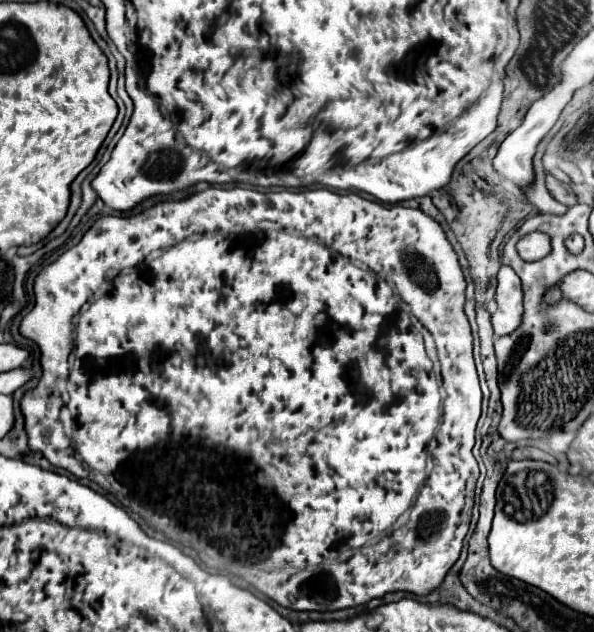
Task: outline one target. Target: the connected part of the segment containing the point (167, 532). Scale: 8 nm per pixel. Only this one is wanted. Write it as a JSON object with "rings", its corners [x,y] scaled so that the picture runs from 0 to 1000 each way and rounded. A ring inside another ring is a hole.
{"rings":[[[355,294],[345,299],[345,302],[338,302],[338,305],[328,305],[328,309],[315,312],[315,315],[308,315],[308,318],[268,321],[268,324],[261,324],[261,328],[254,328],[254,331],[247,331],[244,337],[234,337],[234,340],[227,340],[227,343],[170,343],[170,347],[163,347],[163,350],[153,356],[153,362],[140,372],[140,378],[136,378],[126,391],[120,391],[116,397],[109,397],[93,416],[79,419],[79,422],[62,435],[62,441],[59,441],[59,486],[56,486],[56,492],[52,492],[49,498],[39,502],[35,517],[32,517],[35,530],[56,536],[56,540],[62,543],[67,557],[69,552],[72,552],[72,524],[120,527],[120,536],[123,536],[123,521],[126,521],[123,502],[126,502],[126,498],[133,495],[133,489],[146,479],[146,470],[160,467],[167,457],[170,457],[170,470],[150,483],[150,489],[136,498],[133,514],[130,514],[130,552],[126,552],[130,571],[126,571],[126,581],[123,581],[120,593],[116,593],[116,562],[113,562],[106,571],[99,571],[99,565],[93,565],[93,571],[72,571],[67,563],[72,600],[67,600],[64,609],[57,614],[59,628],[72,628],[74,616],[86,612],[88,617],[93,609],[96,611],[99,606],[114,608],[114,597],[120,597],[120,603],[116,603],[120,609],[116,609],[114,628],[120,625],[120,644],[126,644],[126,647],[123,647],[123,653],[126,653],[123,663],[130,666],[126,698],[130,698],[130,714],[133,714],[133,720],[140,723],[140,729],[143,729],[146,736],[140,736],[133,726],[123,723],[120,698],[109,691],[109,685],[106,685],[106,669],[99,666],[99,647],[103,647],[103,644],[96,644],[82,628],[79,628],[79,631],[52,631],[52,622],[56,622],[56,616],[52,616],[42,622],[42,628],[39,628],[39,634],[35,634],[35,650],[39,650],[39,657],[42,657],[42,682],[45,682],[45,688],[49,688],[49,707],[52,707],[56,714],[69,714],[72,723],[76,723],[86,736],[106,739],[106,742],[113,742],[116,748],[123,748],[123,752],[133,755],[133,758],[136,758],[136,755],[150,755],[150,758],[157,755],[153,759],[160,761],[172,772],[180,774],[184,780],[190,780],[190,786],[194,786],[207,802],[214,802],[214,805],[234,812],[234,815],[247,824],[247,831],[254,831],[261,840],[274,843],[278,850],[285,850],[285,853],[291,853],[291,856],[298,856],[298,859],[305,859],[305,862],[322,862],[322,866],[338,878],[338,884],[348,881],[348,878],[345,878],[348,872],[362,872],[362,875],[369,875],[369,881],[382,884],[386,891],[412,894],[412,897],[416,897],[416,913],[433,913],[433,910],[439,910],[439,907],[456,907],[456,903],[476,907],[480,900],[487,900],[487,903],[493,900],[493,907],[460,913],[460,922],[446,922],[446,919],[443,919],[443,922],[426,922],[426,929],[436,932],[443,941],[449,941],[453,948],[460,948],[460,951],[466,951],[470,957],[487,960],[487,964],[500,964],[500,967],[564,967],[564,964],[581,964],[581,960],[598,960],[598,957],[618,954],[618,951],[625,951],[628,945],[645,945],[645,941],[655,938],[655,935],[689,935],[689,938],[699,938],[699,941],[719,941],[726,932],[736,932],[736,929],[742,926],[749,907],[753,907],[753,903],[759,900],[759,894],[769,888],[769,881],[773,881],[773,875],[776,875],[776,866],[779,866],[779,853],[783,853],[783,847],[786,847],[786,840],[790,840],[793,805],[796,805],[796,786],[800,786],[800,761],[803,761],[803,755],[808,752],[803,729],[800,729],[793,710],[796,710],[796,704],[800,704],[800,672],[803,672],[806,657],[810,657],[810,616],[806,616],[803,587],[800,587],[800,574],[796,574],[796,533],[793,533],[793,517],[790,517],[786,498],[783,498],[783,492],[779,492],[779,483],[783,483],[783,441],[779,441],[776,422],[773,422],[773,416],[769,416],[769,403],[766,403],[759,384],[753,381],[753,375],[749,375],[749,369],[746,369],[746,362],[742,362],[742,356],[739,356],[736,350],[729,350],[722,340],[715,340],[715,337],[705,334],[705,331],[685,331],[685,328],[668,328],[668,324],[665,324],[665,328],[648,328],[648,324],[641,324],[641,321],[635,321],[635,318],[611,315],[611,312],[598,309],[598,304],[571,309],[571,305],[564,305],[549,297],[534,297],[500,304],[476,299],[470,304],[433,305],[428,299],[406,297],[401,294],[387,299]],[[453,347],[463,347],[476,366],[453,366],[453,369],[436,369],[436,372],[426,369],[426,372],[423,372],[423,366],[433,362],[433,353],[436,353],[436,350],[453,350]],[[399,356],[409,356],[409,362],[412,362],[419,372],[416,372],[416,369],[412,369],[412,372],[399,372],[399,375],[372,375],[372,372],[369,372],[369,366],[396,366]],[[564,549],[567,549],[567,552],[571,552],[571,549],[574,549],[574,552],[591,552],[591,571],[584,571],[584,581],[591,581],[591,584],[581,584],[581,581],[577,581],[577,565],[564,555]],[[96,592],[106,592],[106,598],[99,601]],[[399,720],[402,720],[402,723],[412,723],[412,729],[416,729],[419,736],[392,733]],[[318,742],[328,742],[328,767],[315,758],[315,748],[322,748]],[[695,791],[699,793],[699,805],[692,805],[692,824],[689,824],[678,837],[662,840],[658,847],[641,850],[631,862],[625,862],[625,859],[628,859],[628,850],[638,847],[641,840],[655,837],[655,834],[668,824],[668,818],[672,818],[678,809],[692,802]],[[574,866],[584,866],[584,869],[591,872],[591,878],[581,878],[581,872],[574,872]]]}

